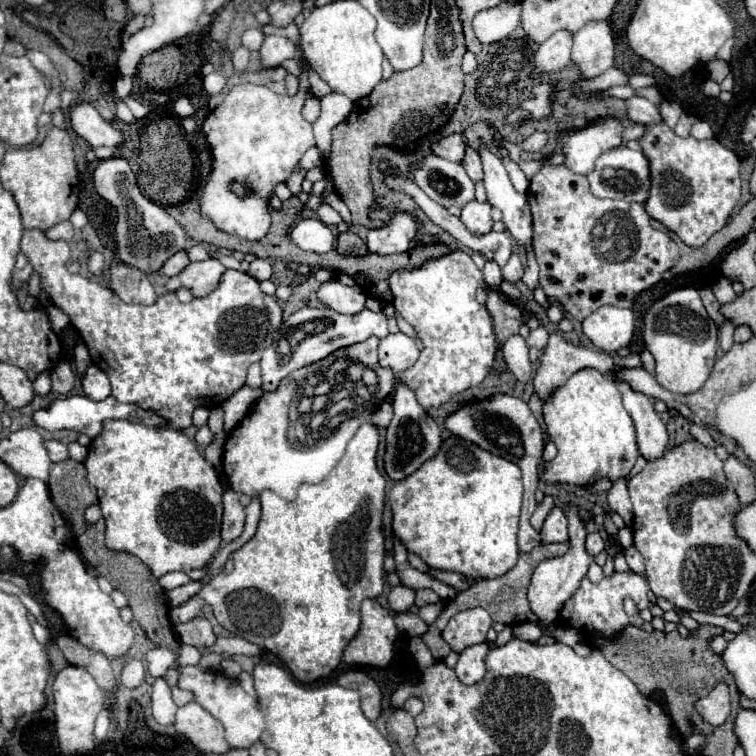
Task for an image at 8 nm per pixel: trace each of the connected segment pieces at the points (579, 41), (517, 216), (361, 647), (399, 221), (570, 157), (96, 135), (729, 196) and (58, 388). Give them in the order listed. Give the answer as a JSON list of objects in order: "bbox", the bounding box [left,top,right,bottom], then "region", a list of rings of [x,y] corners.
[{"bbox":[571,20,615,80],"region":[[[607,20],[597,24],[587,24],[573,38],[571,62],[577,64],[581,80],[591,80],[601,76],[613,66],[615,36]]]},{"bbox":[479,146,533,248],"region":[[[481,146],[479,156],[483,162],[483,174],[485,174],[483,182],[485,182],[489,204],[503,212],[505,228],[513,234],[513,238],[523,248],[527,248],[533,238],[533,222],[531,222],[527,194],[519,194],[513,188],[501,158],[493,154],[489,146]]]},{"bbox":[343,600,399,668],"region":[[[365,600],[361,604],[361,630],[355,640],[349,642],[343,654],[343,662],[349,666],[361,664],[361,666],[375,666],[375,668],[387,668],[393,660],[393,650],[395,650],[395,640],[399,632],[395,626],[395,620],[389,616],[389,610],[381,608],[377,600]]]},{"bbox":[367,212,421,256],"region":[[[397,212],[383,228],[369,230],[367,248],[369,252],[379,256],[407,252],[417,246],[419,234],[421,234],[421,220],[407,212]]]},{"bbox":[561,118,621,174],"region":[[[613,118],[597,120],[581,132],[573,132],[561,138],[561,150],[567,160],[565,166],[577,174],[589,174],[601,152],[621,146],[621,124]]]},{"bbox":[69,102,123,148],"region":[[[81,102],[73,104],[69,110],[69,122],[77,136],[87,140],[93,148],[97,146],[117,146],[123,142],[123,136],[111,122],[103,120],[93,104]]]},{"bbox":[639,122,741,246],"region":[[[665,122],[647,126],[639,140],[641,152],[649,162],[651,188],[645,200],[645,212],[675,232],[687,246],[703,246],[731,218],[741,196],[739,158],[717,140],[695,140],[677,136]]]},{"bbox":[51,360,75,394],"region":[[[61,360],[51,372],[51,386],[57,394],[69,394],[75,384],[75,372],[67,360]]]}]

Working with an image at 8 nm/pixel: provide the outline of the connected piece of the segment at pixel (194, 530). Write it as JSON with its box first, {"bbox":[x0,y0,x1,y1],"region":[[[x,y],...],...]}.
{"bbox":[85,420,223,578],"region":[[[107,420],[103,432],[89,446],[89,454],[85,458],[85,468],[87,468],[87,480],[89,480],[89,484],[93,484],[97,488],[99,506],[103,510],[103,518],[105,518],[105,524],[107,524],[105,544],[111,550],[129,552],[129,554],[137,556],[139,560],[143,560],[149,566],[149,570],[151,570],[151,574],[155,578],[159,578],[159,576],[163,576],[167,572],[191,572],[195,568],[205,568],[213,560],[215,552],[221,548],[219,530],[221,530],[221,514],[223,514],[223,506],[221,506],[223,486],[219,484],[219,478],[217,478],[217,472],[215,472],[213,464],[207,462],[199,454],[197,444],[193,440],[189,440],[181,430],[175,430],[175,428],[165,428],[165,430],[161,430],[161,428],[149,428],[145,424],[137,424],[137,422],[129,422],[129,420]]]}

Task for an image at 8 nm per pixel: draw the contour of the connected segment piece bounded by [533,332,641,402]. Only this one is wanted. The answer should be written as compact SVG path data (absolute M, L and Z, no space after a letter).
M553 332L553 334L549 336L549 342L547 342L545 350L543 350L541 366L539 366L539 370L537 370L535 378L533 378L533 388L535 388L535 394L539 396L539 400L541 400L541 402L547 402L547 400L553 396L553 392L555 392L557 388L561 388L561 386L569 380L569 376L573 376L575 372L579 372L579 370L583 370L583 368L595 368L595 370L601 372L601 374L609 374L613 368L637 368L637 366L641 366L637 354L629 354L629 356L625 356L625 358L611 356L611 354L585 348L585 346L575 346L575 344L571 344L569 340L565 340L561 334Z

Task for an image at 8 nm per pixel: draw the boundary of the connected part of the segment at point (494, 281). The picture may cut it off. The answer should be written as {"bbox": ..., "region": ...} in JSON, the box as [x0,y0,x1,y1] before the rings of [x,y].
{"bbox":[483,262,503,290],"region":[[[485,262],[485,268],[483,268],[483,278],[487,282],[489,288],[497,290],[503,282],[503,276],[501,276],[501,268],[495,264],[495,262]]]}

